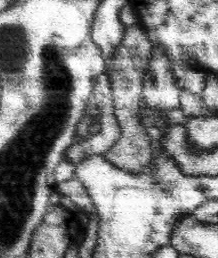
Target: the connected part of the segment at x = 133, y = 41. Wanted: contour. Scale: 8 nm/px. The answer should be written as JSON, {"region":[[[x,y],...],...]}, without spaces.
{"region":[[[140,23],[126,26],[126,34],[124,34],[122,42],[116,46],[114,54],[112,54],[112,64],[105,66],[103,72],[110,79],[112,99],[114,99],[114,113],[116,113],[116,119],[118,119],[121,130],[120,138],[116,141],[116,144],[111,146],[104,155],[106,160],[116,165],[116,167],[134,173],[149,169],[153,159],[151,137],[144,130],[139,116],[143,78],[146,74],[151,54],[152,46],[148,40],[146,29]]]}

